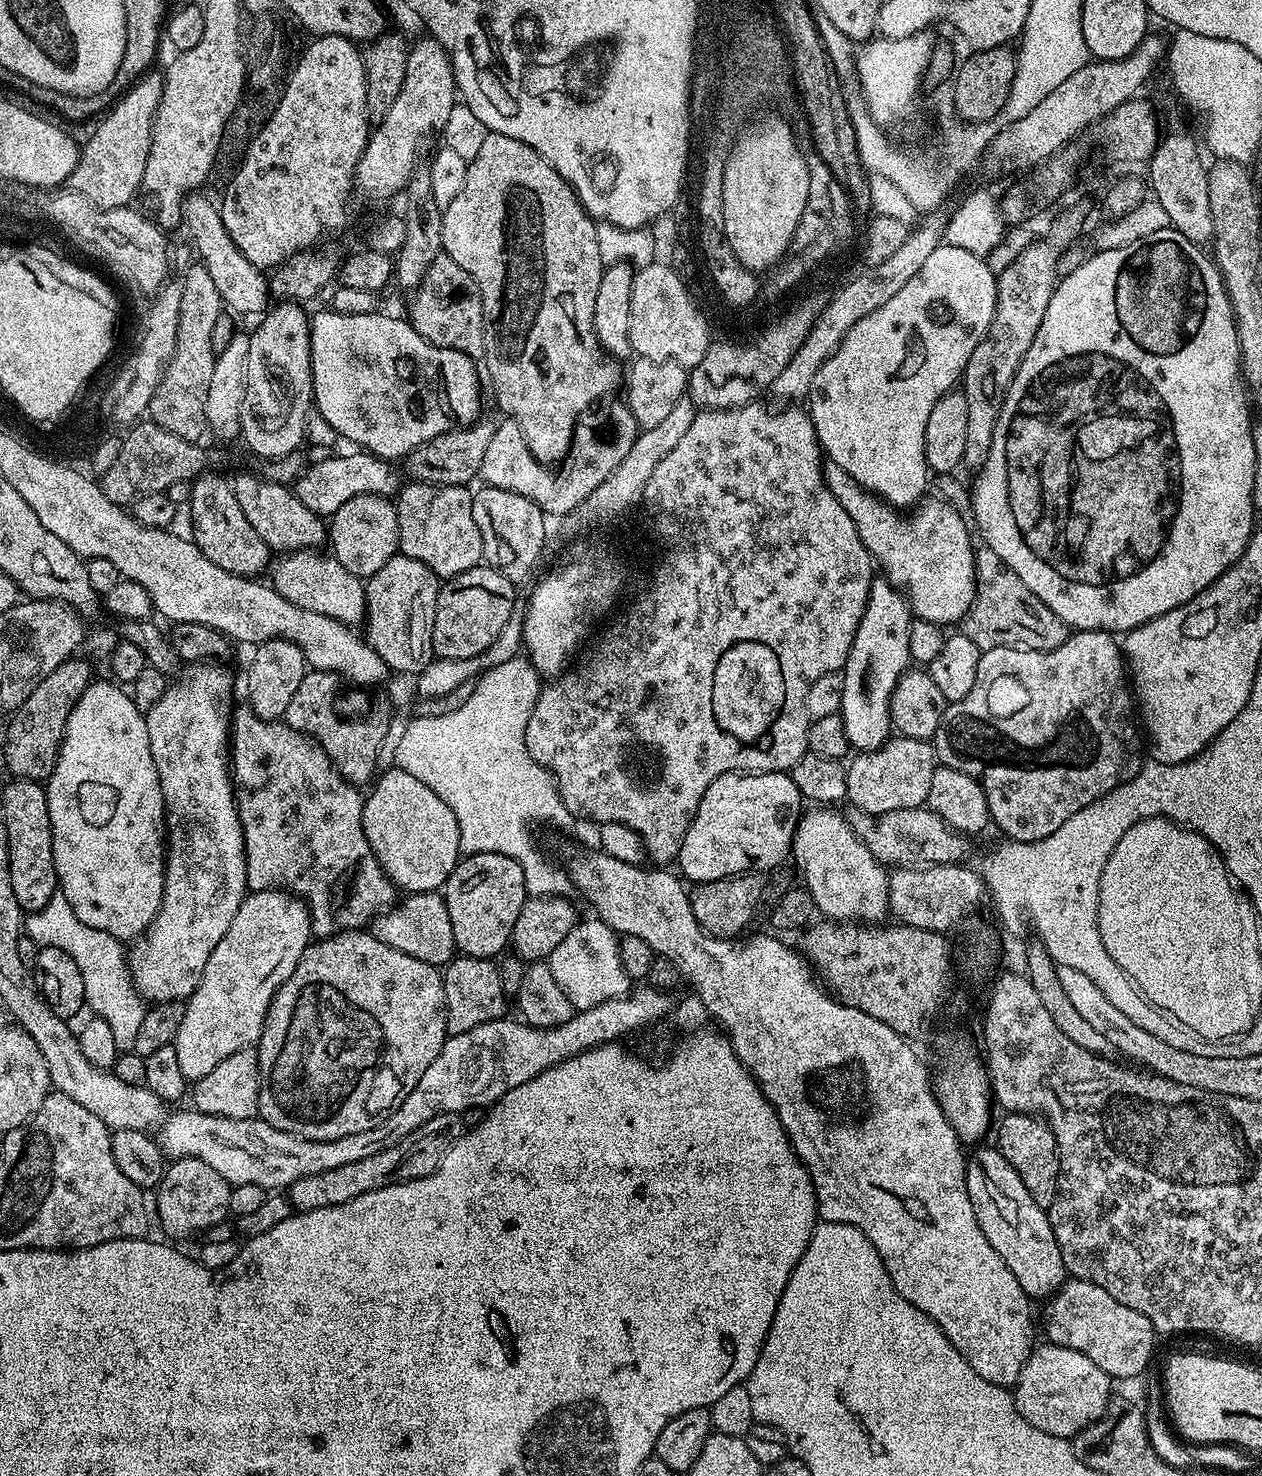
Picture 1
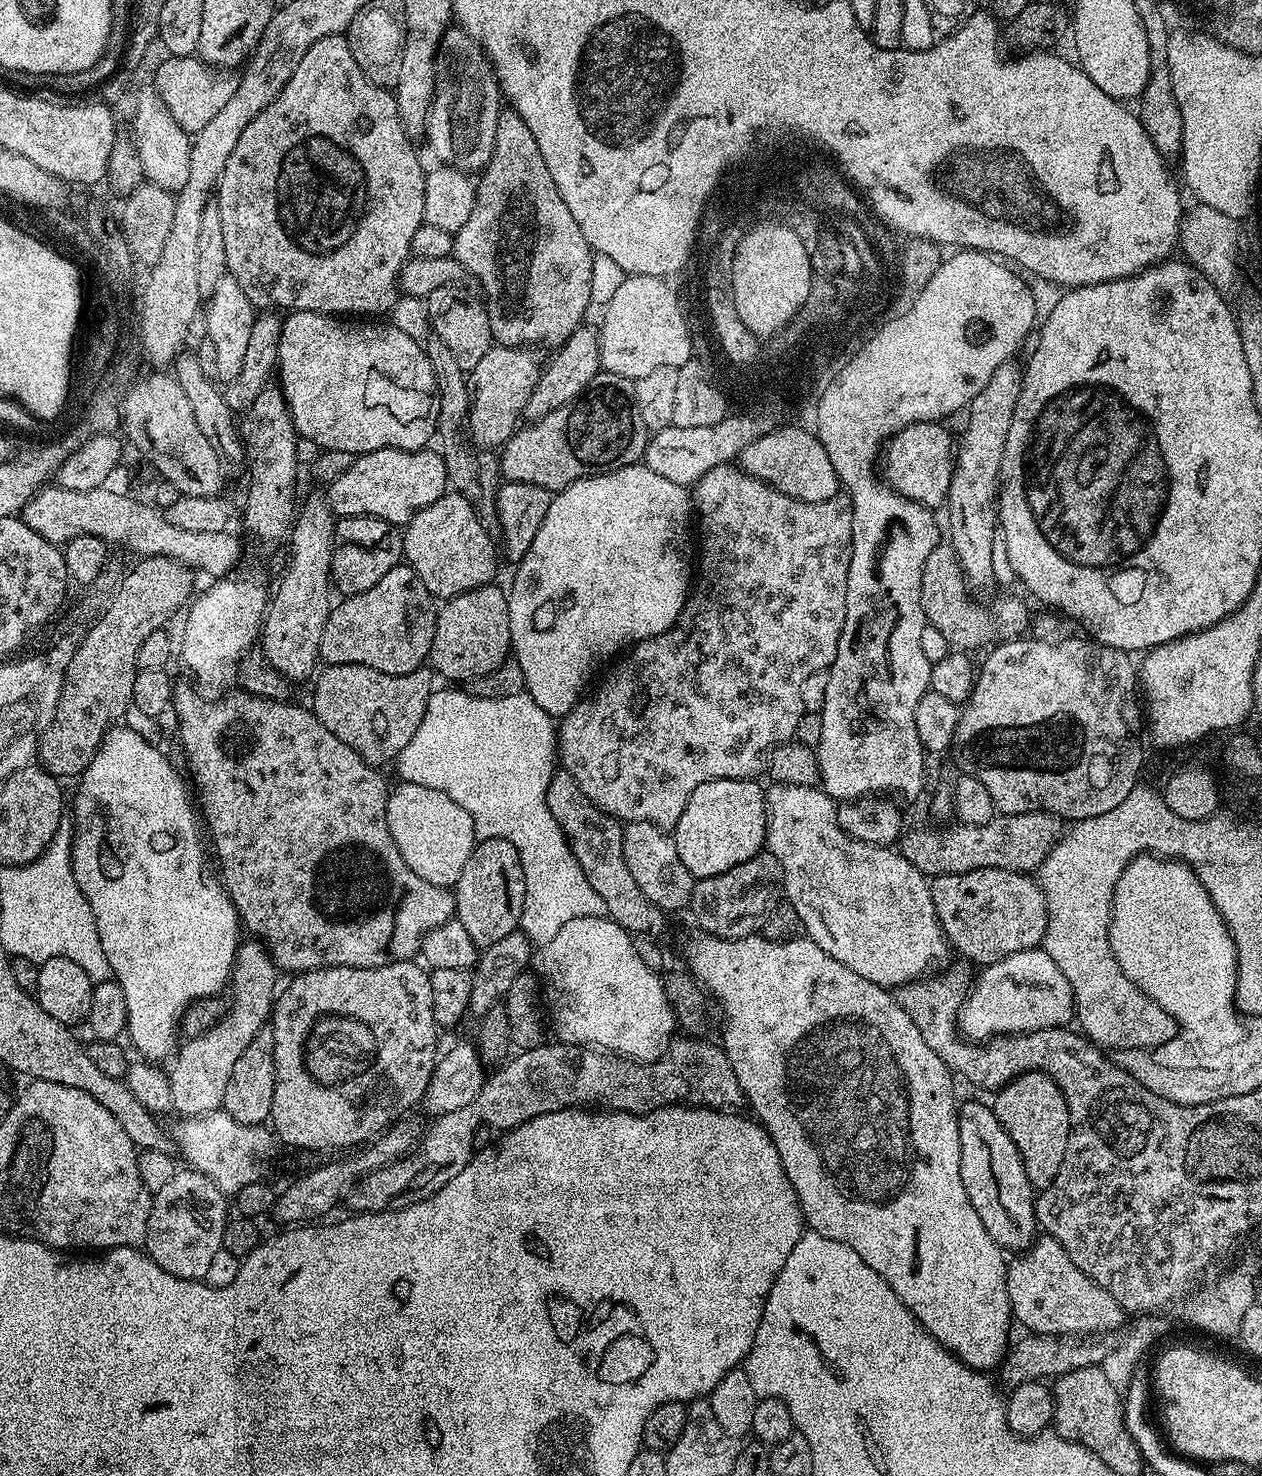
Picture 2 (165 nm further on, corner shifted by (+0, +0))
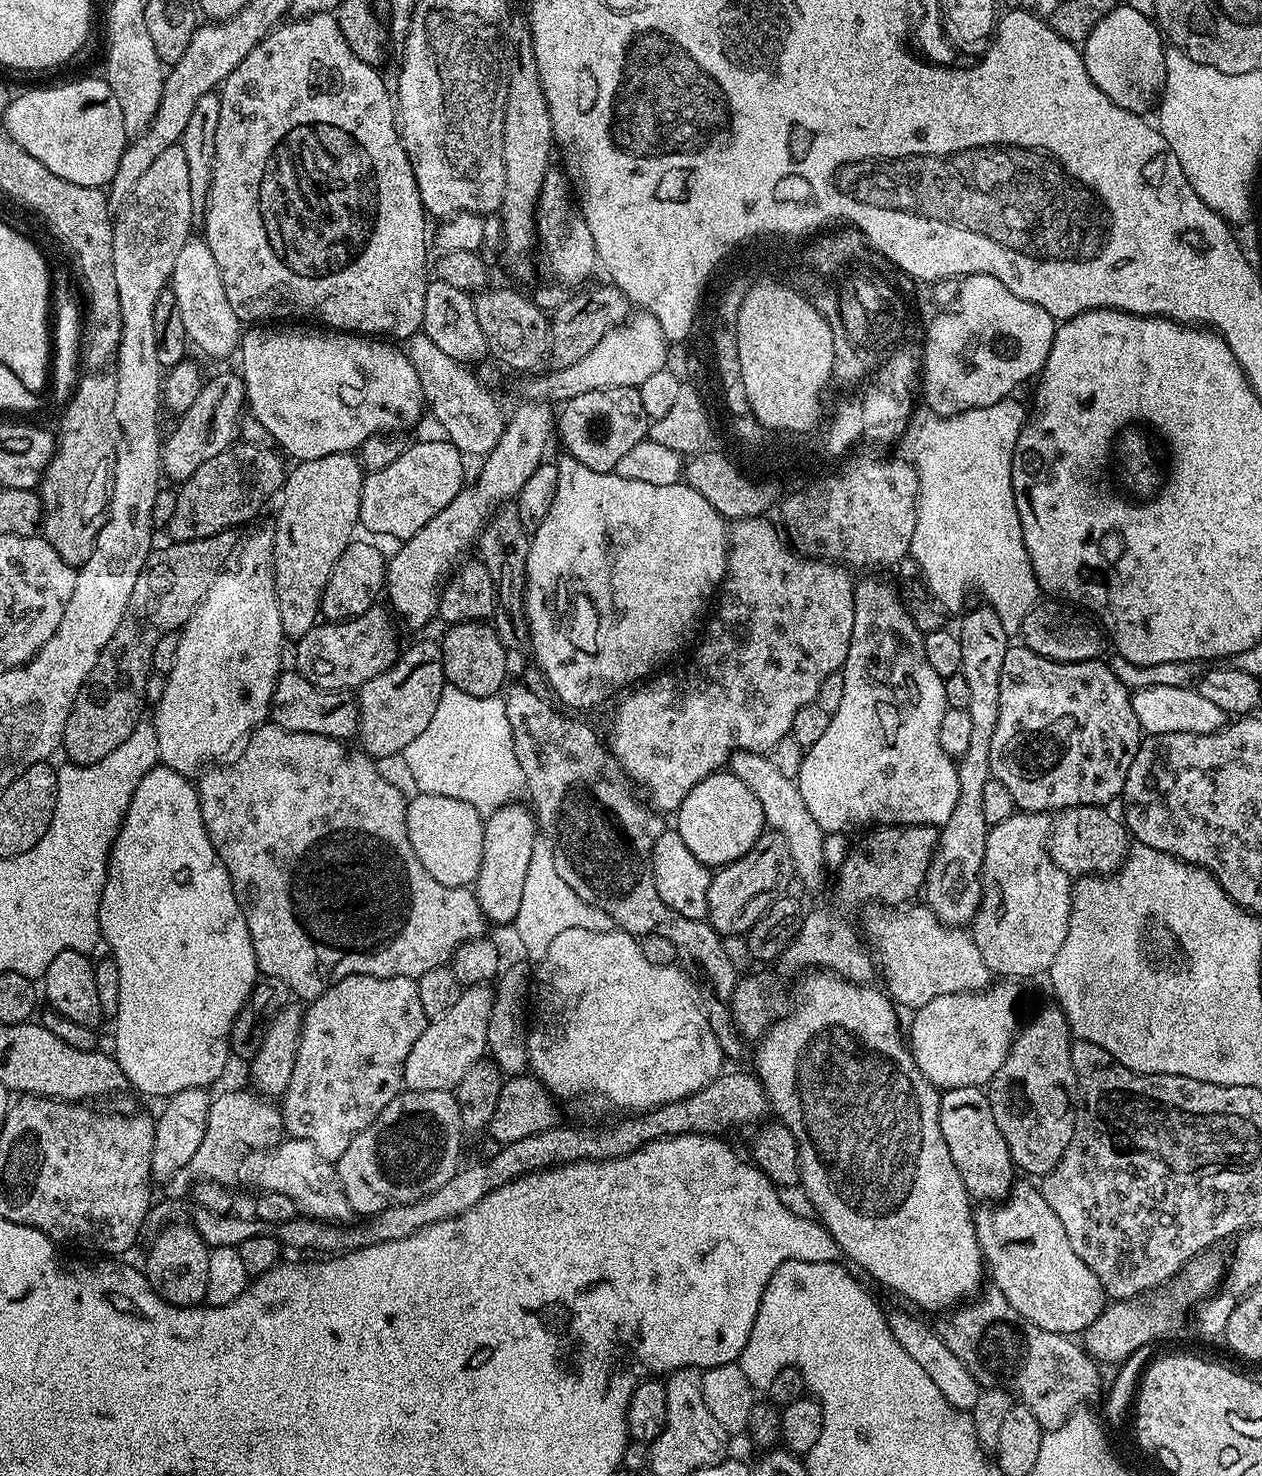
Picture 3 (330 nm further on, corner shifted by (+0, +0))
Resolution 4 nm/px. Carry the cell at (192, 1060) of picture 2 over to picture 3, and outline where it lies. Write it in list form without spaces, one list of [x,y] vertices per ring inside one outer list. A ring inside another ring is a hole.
[[[187,1088],[163,1101],[164,1109],[155,1117],[154,1154],[152,1155],[152,1178],[156,1182],[167,1182],[174,1174],[185,1171],[188,1163],[199,1157],[210,1131],[208,1111],[213,1111],[214,1100],[202,1088]]]

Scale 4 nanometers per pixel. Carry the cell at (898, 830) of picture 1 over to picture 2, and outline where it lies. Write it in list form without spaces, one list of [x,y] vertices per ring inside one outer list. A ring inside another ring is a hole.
[[[1045,812],[998,814],[982,826],[956,822],[951,826],[932,827],[936,828],[916,828],[898,844],[898,851],[929,878],[983,868],[1032,874],[1039,869],[1046,854],[1050,854],[1050,850],[1060,841],[1062,835],[1060,817]]]

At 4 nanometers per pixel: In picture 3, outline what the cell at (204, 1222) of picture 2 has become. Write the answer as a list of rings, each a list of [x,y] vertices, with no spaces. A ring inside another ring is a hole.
[[[174,1222],[153,1237],[144,1265],[151,1288],[168,1304],[197,1307],[205,1299],[210,1249],[191,1225]]]

